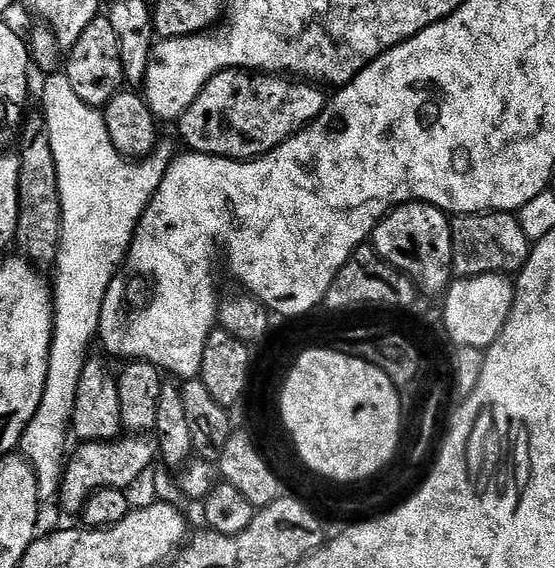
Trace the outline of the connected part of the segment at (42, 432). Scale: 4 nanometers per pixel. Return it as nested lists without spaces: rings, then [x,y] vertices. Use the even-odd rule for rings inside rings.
[[[48,75],[43,81],[41,115],[53,146],[53,162],[57,162],[63,234],[59,237],[59,257],[53,265],[53,327],[45,388],[37,414],[33,414],[19,439],[18,451],[35,471],[40,501],[47,502],[58,497],[63,483],[77,386],[83,365],[89,359],[87,347],[99,334],[103,299],[123,267],[137,222],[153,194],[157,194],[157,186],[161,186],[161,178],[165,178],[165,170],[169,170],[177,149],[160,142],[143,159],[128,160],[113,146],[102,111],[77,98],[67,75]]]

